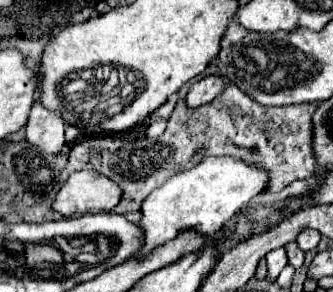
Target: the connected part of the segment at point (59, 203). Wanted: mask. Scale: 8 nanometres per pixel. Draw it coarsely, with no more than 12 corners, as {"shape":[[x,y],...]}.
{"shape":[[99,172],[67,178],[53,202],[65,218],[109,212],[119,186]]}

